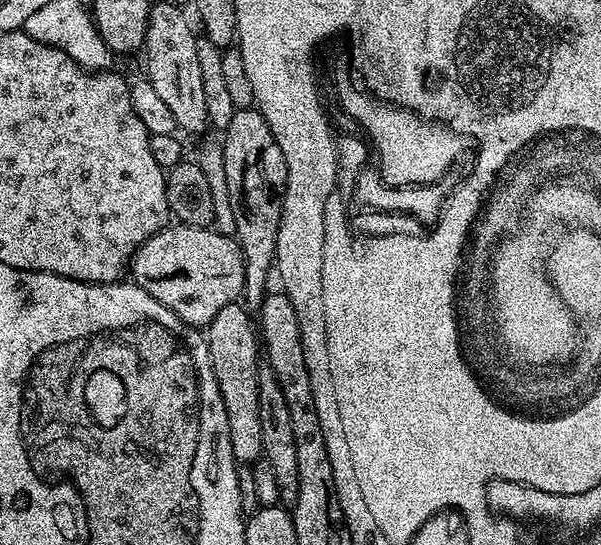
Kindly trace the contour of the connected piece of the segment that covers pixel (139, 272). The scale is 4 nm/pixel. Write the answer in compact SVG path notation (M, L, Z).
M185 224L166 226L133 255L131 279L155 301L180 317L185 324L206 328L224 305L236 302L244 292L245 262L236 238L212 228Z

